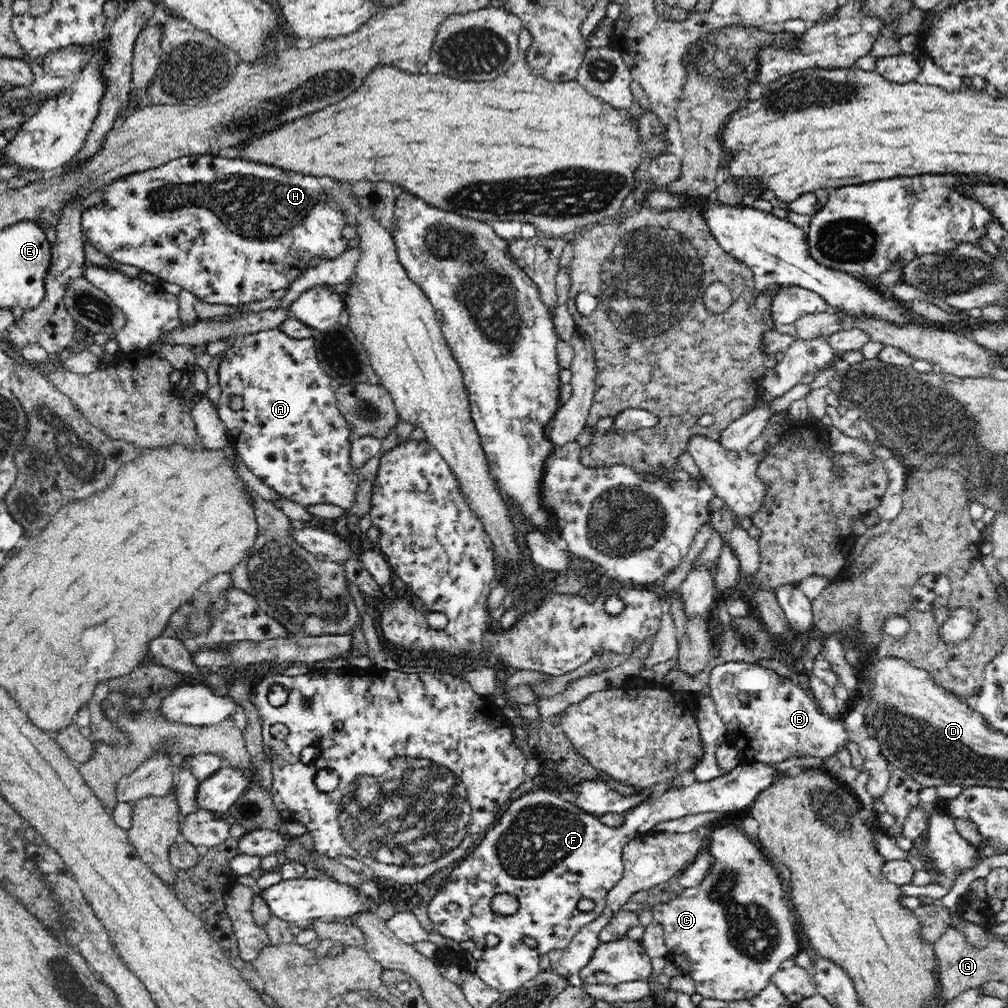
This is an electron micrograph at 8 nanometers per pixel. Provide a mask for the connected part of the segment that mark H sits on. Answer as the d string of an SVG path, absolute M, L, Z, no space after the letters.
M195 155L178 158L156 170L125 176L89 192L83 201L85 210L81 221L85 242L92 244L94 248L116 262L138 266L151 274L158 275L162 280L166 279L172 284L180 285L182 289L193 292L200 300L226 304L226 306L238 306L270 298L275 290L288 289L290 284L302 274L310 258L324 256L324 258L334 259L346 250L347 240L342 239L340 233L340 228L344 226L344 219L342 215L338 215L334 209L330 208L330 204L327 204L323 195L324 187L316 181L316 176L306 176L302 172L284 170L272 164L258 164L252 160L240 160L240 158L232 160L226 156L228 155Z

